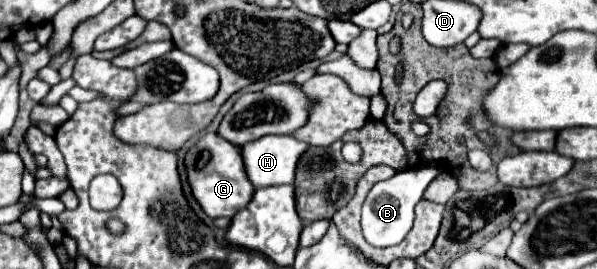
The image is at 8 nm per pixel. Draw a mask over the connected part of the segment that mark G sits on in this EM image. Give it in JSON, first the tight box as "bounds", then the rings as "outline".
{"bounds":[184,134,254,218],"outline":[[[204,134],[186,152],[184,166],[186,166],[192,196],[210,218],[220,218],[220,216],[232,218],[238,210],[242,210],[250,202],[254,194],[252,184],[248,182],[248,178],[244,178],[244,168],[240,162],[240,148],[232,146],[218,134]]]}

